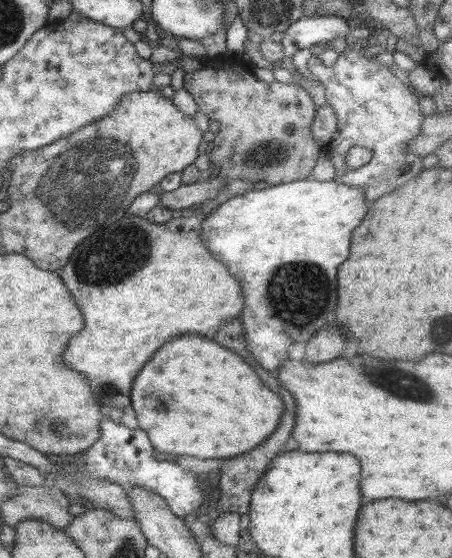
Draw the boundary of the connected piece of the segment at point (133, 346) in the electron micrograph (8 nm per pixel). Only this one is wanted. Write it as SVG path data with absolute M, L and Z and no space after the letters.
M217 194L199 206L202 213L171 218L163 224L126 214L117 222L101 226L75 247L67 264L58 273L75 300L75 306L81 310L84 325L79 332L75 332L75 336L69 338L61 358L67 368L85 376L93 400L98 404L102 417L107 419L110 410L130 406L131 383L139 368L173 336L199 332L207 340L213 340L215 344L243 356L257 376L267 382L267 388L283 400L285 410L271 438L243 452L241 458L235 456L231 460L223 460L223 466L218 469L219 498L215 509L221 514L234 512L241 515L248 511L251 491L267 464L285 450L283 446L293 430L295 402L289 392L279 392L277 388L281 386L275 376L263 372L245 352L244 330L239 322L239 312L243 308L241 287L219 260L213 260L207 254L201 242L202 218L229 197L227 194Z

